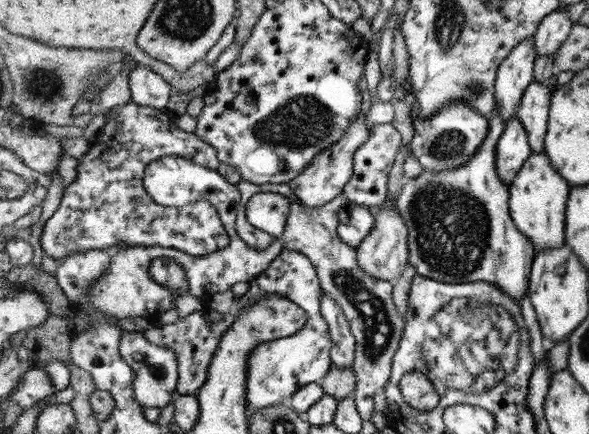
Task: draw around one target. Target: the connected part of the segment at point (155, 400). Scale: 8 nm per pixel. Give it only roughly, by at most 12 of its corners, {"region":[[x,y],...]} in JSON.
{"region":[[125,331],[121,352],[146,408],[176,401],[180,361],[145,332]]}

